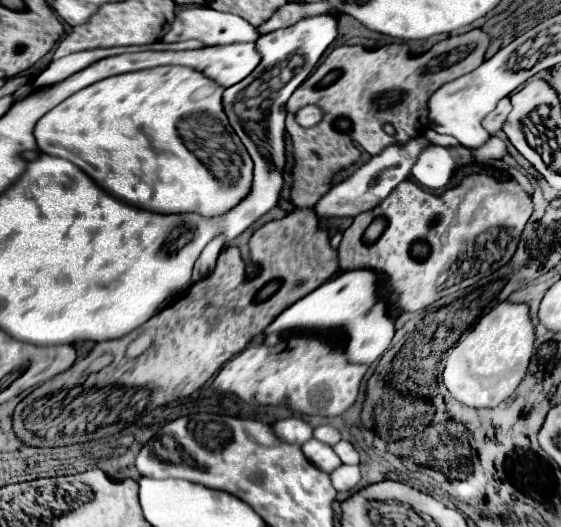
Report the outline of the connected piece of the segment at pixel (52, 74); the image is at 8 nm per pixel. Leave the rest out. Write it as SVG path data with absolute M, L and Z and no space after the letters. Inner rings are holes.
M114 47L114 49L88 49L82 53L74 53L74 55L66 55L62 59L54 59L46 71L40 73L40 77L34 79L34 87L46 87L46 85L54 85L62 79L66 79L68 75L96 63L98 59L110 57L110 55L120 55L120 53L128 53L134 51L130 47Z

